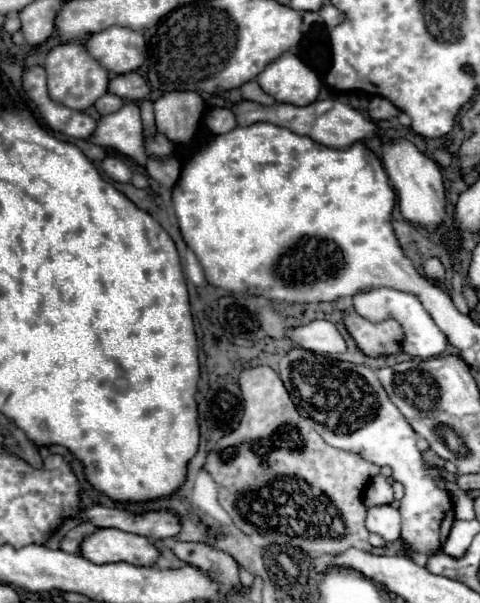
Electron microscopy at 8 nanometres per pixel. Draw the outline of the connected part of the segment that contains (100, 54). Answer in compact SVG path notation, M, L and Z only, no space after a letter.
M120 25L94 33L86 41L86 47L96 61L102 61L102 65L116 75L140 69L146 55L146 39L142 31Z

